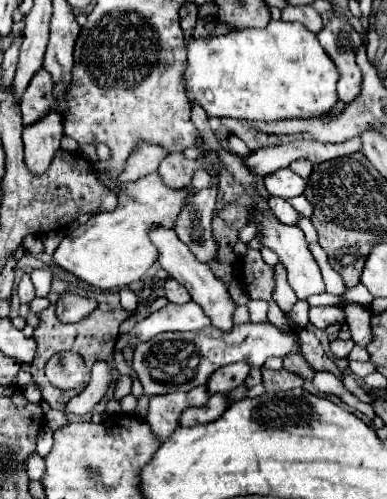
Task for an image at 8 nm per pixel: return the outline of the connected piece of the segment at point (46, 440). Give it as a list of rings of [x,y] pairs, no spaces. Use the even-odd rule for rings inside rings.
[[[45,426],[39,434],[37,434],[37,452],[39,456],[47,456],[49,450],[51,450],[51,444],[53,444],[53,430],[49,426]]]

